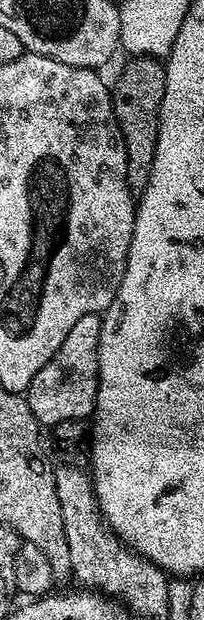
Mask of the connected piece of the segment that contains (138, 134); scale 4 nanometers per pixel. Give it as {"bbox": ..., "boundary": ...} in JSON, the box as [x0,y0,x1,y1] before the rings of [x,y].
{"bbox":[111,56,165,194],"boundary":[[[135,56],[126,59],[125,69],[117,76],[117,85],[111,88],[113,113],[123,134],[123,146],[127,154],[127,186],[134,194],[140,194],[151,178],[151,166],[155,162],[155,146],[159,138],[159,118],[165,89],[165,66],[156,56]]]}

